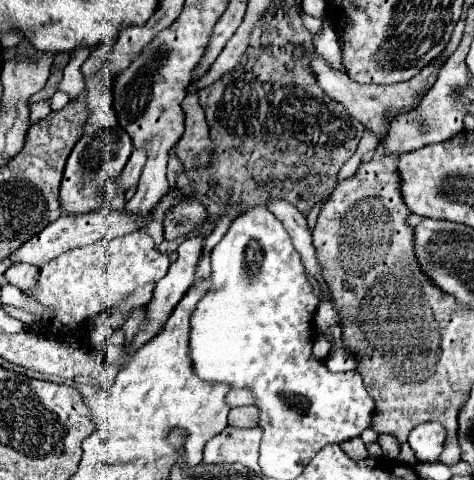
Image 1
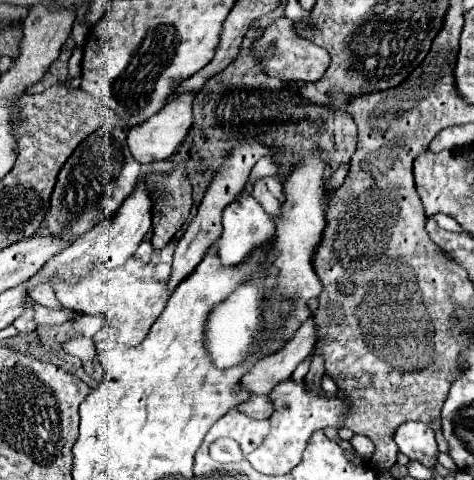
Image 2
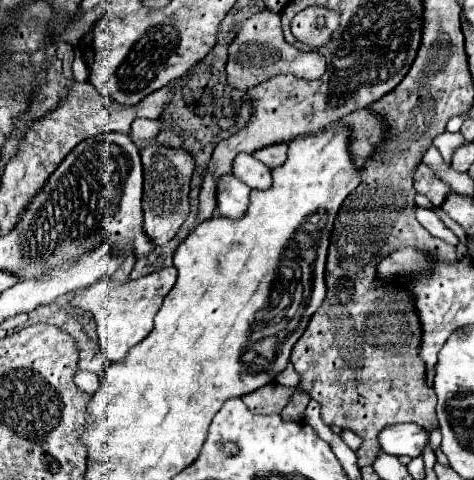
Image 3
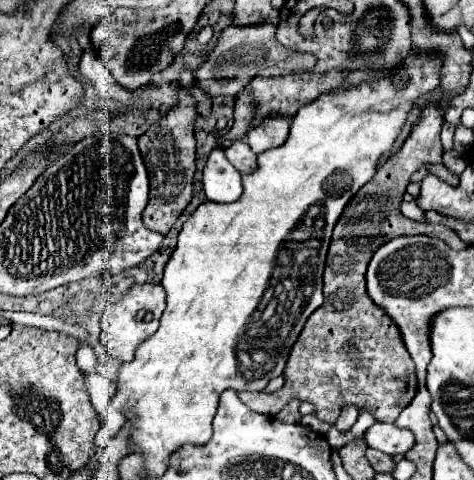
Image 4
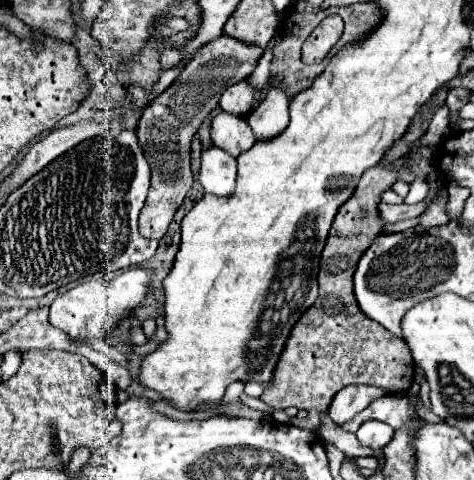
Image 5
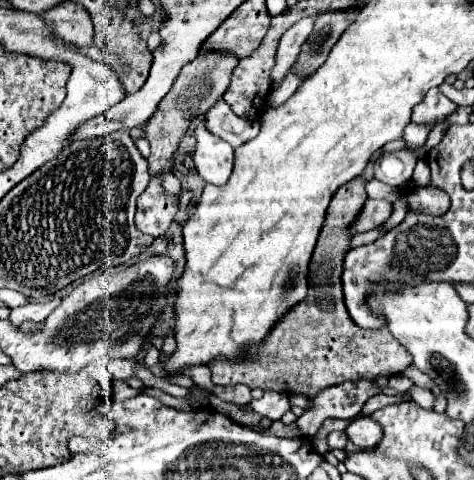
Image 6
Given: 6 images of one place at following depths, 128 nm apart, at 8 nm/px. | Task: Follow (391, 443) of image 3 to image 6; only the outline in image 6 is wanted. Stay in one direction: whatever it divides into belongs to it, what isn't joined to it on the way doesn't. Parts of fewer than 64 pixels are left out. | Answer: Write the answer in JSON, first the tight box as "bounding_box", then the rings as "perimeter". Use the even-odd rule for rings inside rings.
{"bounding_box":[346,416,384,450],"perimeter":[[[358,416],[356,420],[350,422],[350,426],[346,428],[346,434],[352,444],[366,450],[380,444],[380,436],[384,436],[384,430],[370,416]]]}

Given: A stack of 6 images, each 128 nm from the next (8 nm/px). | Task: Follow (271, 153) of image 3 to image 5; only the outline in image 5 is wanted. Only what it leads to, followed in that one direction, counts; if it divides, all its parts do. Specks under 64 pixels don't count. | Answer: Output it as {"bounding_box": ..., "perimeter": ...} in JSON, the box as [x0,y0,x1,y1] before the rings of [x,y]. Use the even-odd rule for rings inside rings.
{"bounding_box":[248,88,288,140],"perimeter":[[[270,88],[266,100],[248,116],[248,126],[252,128],[256,140],[272,140],[288,126],[288,98],[280,88]]]}

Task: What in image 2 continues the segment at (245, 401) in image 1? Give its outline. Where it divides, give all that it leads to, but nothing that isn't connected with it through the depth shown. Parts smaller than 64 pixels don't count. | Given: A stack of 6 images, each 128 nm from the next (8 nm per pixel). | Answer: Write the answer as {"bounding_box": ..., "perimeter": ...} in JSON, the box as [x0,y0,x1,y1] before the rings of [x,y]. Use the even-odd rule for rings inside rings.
{"bounding_box":[242,316,316,396],"perimeter":[[[310,316],[294,334],[294,338],[284,346],[284,350],[256,362],[256,366],[242,378],[242,388],[252,396],[268,394],[278,382],[286,380],[296,370],[296,366],[314,350],[314,342],[316,322]]]}

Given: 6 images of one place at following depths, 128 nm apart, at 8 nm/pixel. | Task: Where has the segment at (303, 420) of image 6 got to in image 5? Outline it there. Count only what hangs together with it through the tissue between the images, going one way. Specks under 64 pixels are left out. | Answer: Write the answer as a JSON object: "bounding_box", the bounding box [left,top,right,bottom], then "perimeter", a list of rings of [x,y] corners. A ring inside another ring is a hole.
{"bounding_box":[330,385,387,424],"perimeter":[[[350,385],[342,388],[330,404],[330,418],[336,424],[344,424],[352,420],[374,400],[383,397],[387,392],[384,389],[368,385]]]}

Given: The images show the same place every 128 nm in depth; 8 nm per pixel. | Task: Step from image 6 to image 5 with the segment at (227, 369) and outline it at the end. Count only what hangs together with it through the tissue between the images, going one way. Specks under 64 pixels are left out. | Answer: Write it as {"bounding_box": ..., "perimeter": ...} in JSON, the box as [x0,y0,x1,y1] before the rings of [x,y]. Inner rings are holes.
{"bounding_box":[260,146,438,431],"perimeter":[[[420,146],[414,152],[408,152],[406,156],[376,168],[370,168],[364,172],[364,176],[360,178],[360,184],[356,188],[356,192],[352,194],[352,198],[340,206],[340,212],[334,218],[328,242],[324,246],[322,252],[322,268],[318,274],[318,284],[320,284],[320,296],[316,300],[316,304],[312,308],[308,308],[308,312],[304,312],[304,316],[298,320],[298,324],[294,326],[286,348],[280,356],[280,362],[274,370],[274,378],[272,378],[272,388],[268,388],[260,400],[264,404],[268,404],[272,410],[284,410],[288,406],[296,406],[296,408],[304,408],[308,410],[308,416],[303,419],[294,418],[292,423],[301,429],[316,431],[322,424],[322,414],[328,412],[328,406],[332,402],[332,398],[338,394],[338,390],[342,390],[344,386],[350,384],[368,384],[368,386],[376,386],[376,388],[384,388],[388,394],[406,394],[406,390],[412,386],[414,382],[414,362],[412,362],[412,354],[410,348],[406,346],[406,342],[402,342],[400,338],[392,336],[382,324],[376,324],[374,320],[368,320],[368,316],[364,316],[364,312],[360,312],[360,308],[356,308],[356,296],[352,296],[352,272],[356,272],[356,264],[362,256],[362,244],[364,248],[368,244],[372,244],[372,240],[376,240],[382,230],[386,228],[386,222],[380,218],[378,212],[378,204],[380,204],[380,194],[390,190],[396,182],[398,182],[398,168],[402,168],[408,162],[408,168],[412,174],[430,174],[436,170],[436,162],[438,162],[438,148],[436,146]]]}

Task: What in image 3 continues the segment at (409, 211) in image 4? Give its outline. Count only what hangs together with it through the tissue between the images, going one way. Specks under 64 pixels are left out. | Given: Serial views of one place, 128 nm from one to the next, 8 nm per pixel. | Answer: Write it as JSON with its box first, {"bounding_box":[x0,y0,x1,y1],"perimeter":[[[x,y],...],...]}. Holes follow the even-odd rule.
{"bounding_box":[416,208,458,246],"perimeter":[[[418,208],[418,210],[416,210],[416,218],[418,218],[418,222],[420,222],[432,236],[436,236],[436,238],[440,238],[440,240],[444,240],[444,242],[448,242],[448,244],[452,244],[452,246],[458,244],[458,236],[456,236],[450,228],[446,228],[444,222],[442,222],[432,210]]]}

